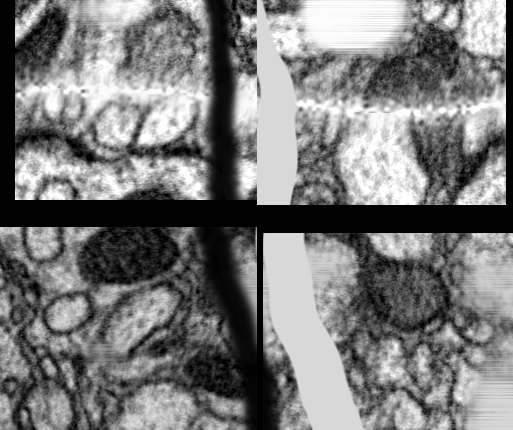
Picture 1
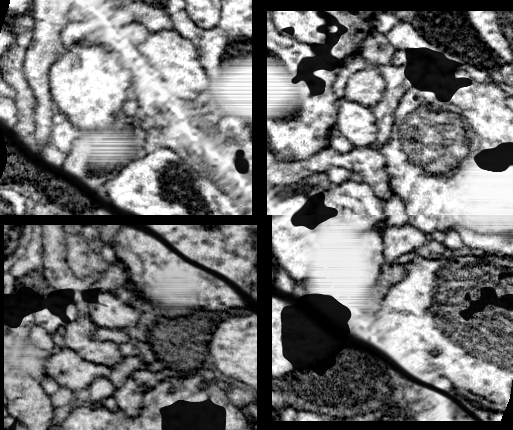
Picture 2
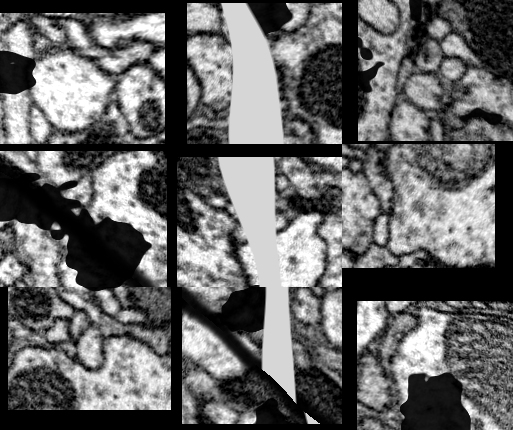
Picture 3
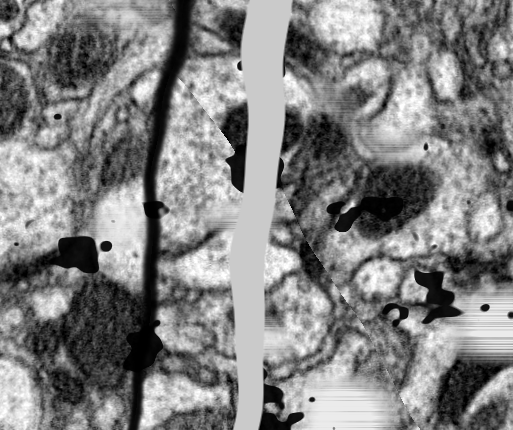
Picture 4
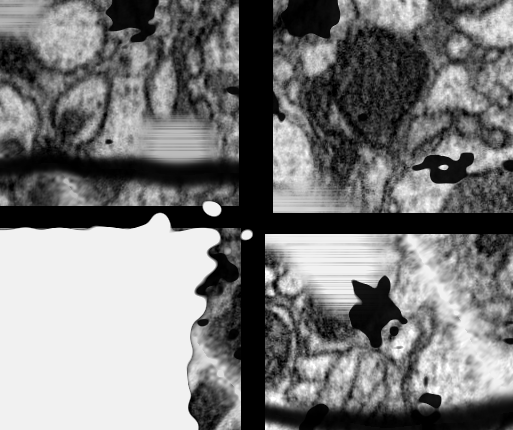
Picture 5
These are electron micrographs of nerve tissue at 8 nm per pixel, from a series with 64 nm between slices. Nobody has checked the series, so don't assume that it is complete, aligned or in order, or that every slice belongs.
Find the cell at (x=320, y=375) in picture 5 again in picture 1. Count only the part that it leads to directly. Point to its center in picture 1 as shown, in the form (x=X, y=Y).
(x=449, y=338)

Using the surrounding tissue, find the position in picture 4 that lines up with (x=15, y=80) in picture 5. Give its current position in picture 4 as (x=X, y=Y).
(x=289, y=60)

